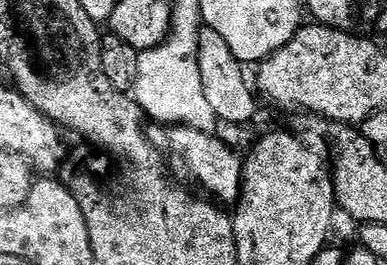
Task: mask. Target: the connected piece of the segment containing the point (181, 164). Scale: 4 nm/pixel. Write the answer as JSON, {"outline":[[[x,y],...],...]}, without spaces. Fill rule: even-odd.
{"outline":[[[153,123],[147,133],[152,145],[164,156],[169,173],[177,181],[193,180],[197,189],[205,188],[206,191],[213,192],[208,194],[215,197],[221,205],[235,205],[240,196],[242,160],[239,155],[236,157],[234,149],[227,148],[219,140],[219,135],[185,128],[180,124],[165,126],[158,123]]]}

